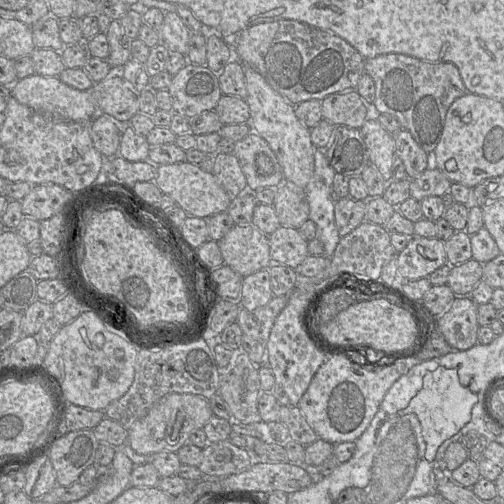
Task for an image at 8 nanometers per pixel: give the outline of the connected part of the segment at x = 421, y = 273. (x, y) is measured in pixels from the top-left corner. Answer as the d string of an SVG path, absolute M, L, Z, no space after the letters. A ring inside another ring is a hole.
M411 236L408 245L396 254L399 280L427 278L447 264L445 241Z

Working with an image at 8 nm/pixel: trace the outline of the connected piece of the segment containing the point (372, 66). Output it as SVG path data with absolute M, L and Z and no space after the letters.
M388 53L366 59L365 72L375 84L375 99L371 110L375 114L390 114L410 132L420 147L431 154L440 141L449 107L468 91L458 68L453 63L427 62L418 58Z

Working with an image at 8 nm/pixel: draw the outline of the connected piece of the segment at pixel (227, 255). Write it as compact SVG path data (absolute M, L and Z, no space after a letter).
M252 223L234 225L218 241L225 265L246 277L272 264L269 235Z

